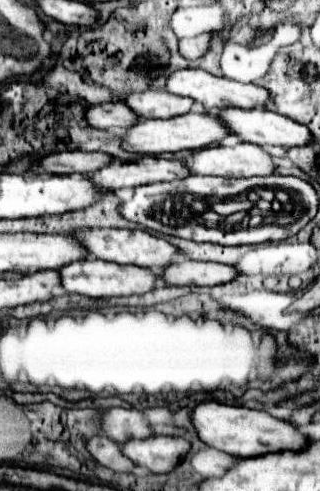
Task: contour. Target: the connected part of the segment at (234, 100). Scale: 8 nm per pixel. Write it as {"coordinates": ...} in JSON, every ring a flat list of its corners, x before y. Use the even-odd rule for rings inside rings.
{"coordinates":[[177,69,177,71,173,71,165,79,165,91,173,93,173,95,181,95,181,97,191,97,193,101,201,103,207,113,211,113,213,109,225,109,225,107,241,107,241,109,263,107,269,99,269,93,263,87,215,77,203,69]]}

